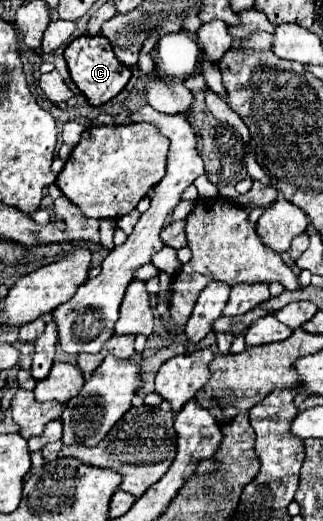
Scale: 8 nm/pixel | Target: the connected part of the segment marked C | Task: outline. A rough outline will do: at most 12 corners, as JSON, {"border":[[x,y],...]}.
{"border":[[102,35],[66,47],[72,81],[88,103],[108,103],[130,69]]}

